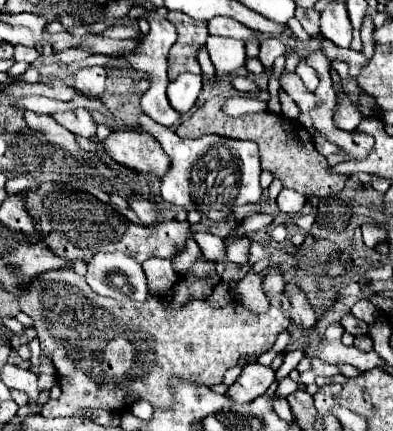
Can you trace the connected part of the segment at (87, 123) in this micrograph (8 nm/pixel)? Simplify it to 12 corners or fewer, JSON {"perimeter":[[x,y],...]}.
{"perimeter":[[86,109],[52,115],[74,135],[90,139],[96,123]]}

